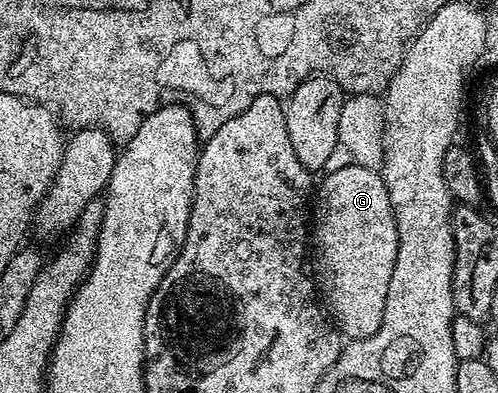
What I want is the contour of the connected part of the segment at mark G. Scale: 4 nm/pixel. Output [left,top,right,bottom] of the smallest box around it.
[310,162,398,340]

